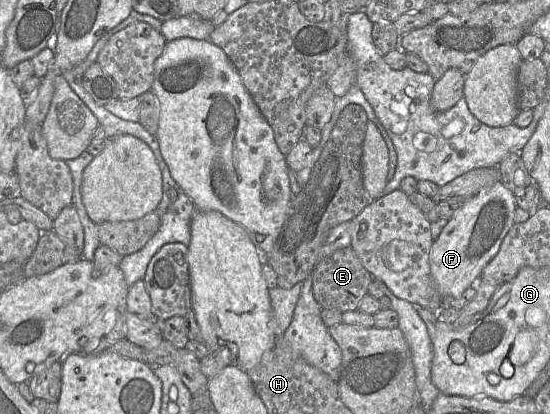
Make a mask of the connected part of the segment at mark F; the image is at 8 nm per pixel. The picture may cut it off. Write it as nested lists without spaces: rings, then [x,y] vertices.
[[[499,181],[462,203],[448,220],[429,253],[431,276],[444,305],[447,299],[460,297],[480,279],[483,268],[498,253],[505,236],[515,223],[516,208],[515,193]]]

